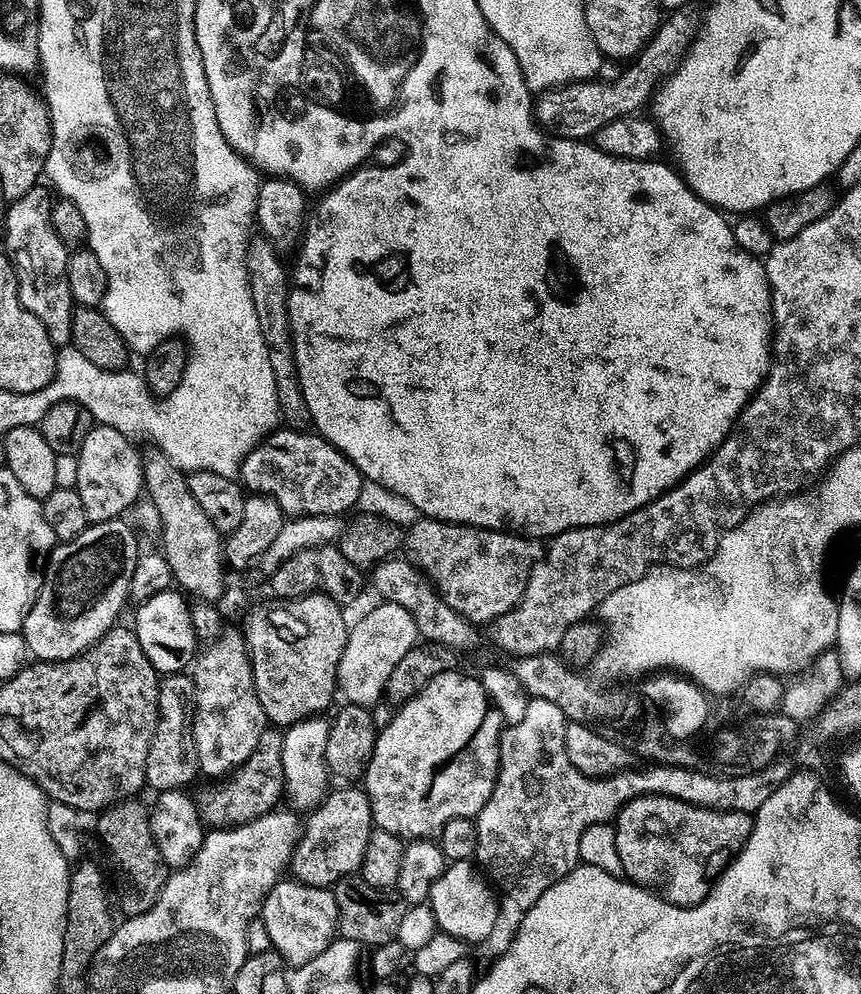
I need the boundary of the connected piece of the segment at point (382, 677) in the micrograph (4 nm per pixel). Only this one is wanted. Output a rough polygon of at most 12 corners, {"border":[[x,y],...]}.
{"border":[[381,601],[351,625],[336,669],[370,708],[419,641],[412,612]]}

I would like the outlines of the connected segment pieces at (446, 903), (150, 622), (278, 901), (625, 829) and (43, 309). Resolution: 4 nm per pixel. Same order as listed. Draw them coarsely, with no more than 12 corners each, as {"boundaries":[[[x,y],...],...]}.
{"boundaries":[[[453,860],[427,903],[439,931],[473,946],[496,928],[493,885]],[[185,593],[139,601],[134,631],[157,673],[184,672],[198,641]],[[281,878],[260,921],[289,969],[337,939],[331,890]],[[639,796],[622,873],[693,908],[748,841],[746,812]],[[53,197],[7,205],[4,248],[22,306],[50,342],[71,345],[68,249]]]}

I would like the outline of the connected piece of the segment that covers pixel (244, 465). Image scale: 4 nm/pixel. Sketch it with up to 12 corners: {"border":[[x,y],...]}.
{"border":[[280,426],[238,480],[285,517],[344,516],[366,481],[315,431]]}

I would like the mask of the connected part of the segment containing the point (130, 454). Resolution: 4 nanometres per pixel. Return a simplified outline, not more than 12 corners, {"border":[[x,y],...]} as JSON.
{"border":[[96,424],[76,453],[75,489],[91,523],[142,496],[133,441]]}

